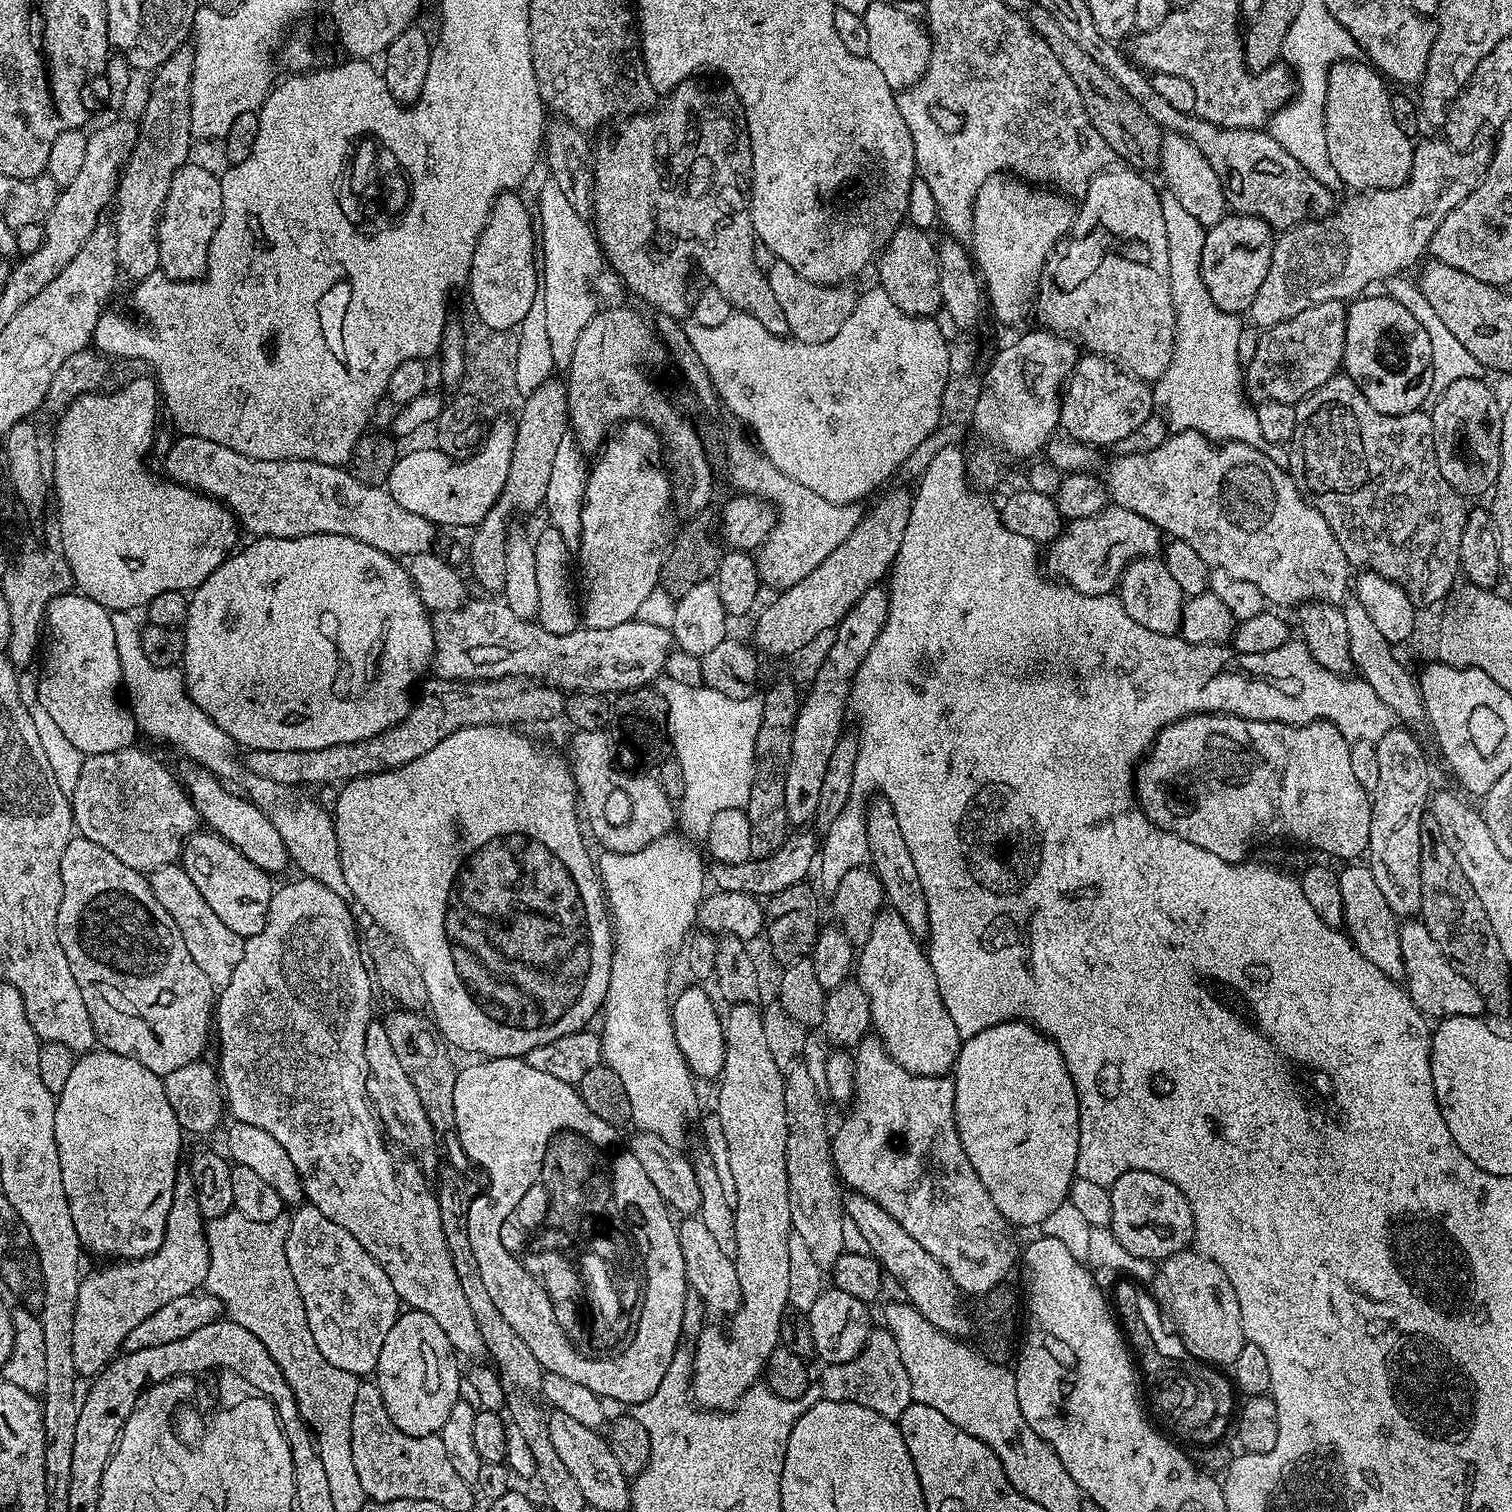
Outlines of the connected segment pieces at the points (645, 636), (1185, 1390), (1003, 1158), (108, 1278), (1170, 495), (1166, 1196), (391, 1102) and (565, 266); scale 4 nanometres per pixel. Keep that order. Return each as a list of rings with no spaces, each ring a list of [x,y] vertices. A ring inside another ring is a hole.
[[[484,598],[488,600],[472,600],[460,605],[453,612],[439,613],[433,619],[432,629],[434,630],[434,638],[436,639],[436,650],[432,653],[431,667],[436,668],[435,675],[441,680],[497,680],[503,676],[529,676],[535,680],[543,680],[549,684],[556,685],[561,690],[568,692],[598,692],[601,694],[619,694],[628,692],[631,688],[642,688],[651,685],[658,676],[663,673],[666,658],[674,650],[674,641],[671,631],[662,626],[656,626],[648,621],[639,618],[622,622],[622,626],[610,626],[610,630],[594,630],[593,628],[577,627],[572,633],[568,634],[552,634],[546,629],[540,627],[538,623],[532,620],[523,620],[518,618],[518,614],[514,614],[514,610],[510,610],[510,606],[504,603],[500,598]]]
[[[1128,1278],[1120,1279],[1124,1280],[1116,1284],[1114,1312],[1131,1351],[1138,1357],[1142,1384],[1143,1387],[1144,1384],[1148,1387],[1148,1396],[1152,1399],[1157,1414],[1181,1436],[1181,1441],[1189,1440],[1189,1445],[1199,1446],[1223,1441],[1224,1431],[1227,1428],[1229,1431],[1230,1417],[1234,1412],[1234,1392],[1230,1387],[1229,1377],[1219,1376],[1215,1367],[1191,1356],[1164,1317],[1154,1310],[1153,1297],[1145,1289],[1144,1293],[1139,1283]]]
[[[1001,1020],[961,1043],[954,1079],[958,1138],[962,1138],[962,1150],[966,1150],[966,1158],[970,1158],[982,1186],[990,1190],[994,1206],[1002,1210],[1013,1226],[1043,1225],[1044,1219],[1067,1201],[1072,1181],[1077,1177],[1080,1103],[1058,1046],[1033,1024],[1023,1020]]]
[[[180,1174],[176,1177],[174,1186],[174,1200],[170,1206],[170,1214],[166,1218],[166,1232],[162,1238],[162,1244],[158,1250],[154,1250],[149,1256],[143,1256],[140,1260],[125,1260],[112,1262],[109,1268],[100,1268],[83,1277],[78,1286],[76,1309],[74,1310],[74,1366],[77,1377],[95,1377],[113,1358],[123,1349],[126,1334],[134,1330],[134,1326],[154,1314],[166,1302],[174,1298],[182,1298],[182,1294],[190,1294],[197,1291],[203,1285],[208,1267],[210,1266],[210,1254],[208,1253],[208,1234],[204,1215],[198,1210],[198,1198],[196,1187],[191,1175]]]
[[[1176,430],[1157,448],[1127,454],[1110,461],[1104,476],[1111,503],[1142,514],[1171,539],[1187,542],[1198,550],[1209,569],[1227,570],[1234,578],[1258,586],[1269,605],[1299,606],[1308,601],[1343,605],[1350,592],[1346,554],[1342,554],[1326,518],[1308,503],[1291,475],[1281,465],[1270,462],[1262,450],[1237,440],[1216,443],[1200,432]]]
[[[1131,1168],[1110,1184],[1111,1230],[1122,1248],[1138,1258],[1153,1262],[1185,1251],[1193,1243],[1194,1214],[1186,1194],[1166,1178],[1153,1172]]]
[[[369,1022],[366,1026],[366,1066],[368,1098],[387,1139],[401,1144],[411,1159],[425,1169],[431,1170],[436,1164],[436,1152],[438,1156],[436,1131],[432,1129],[430,1118],[426,1118],[426,1109],[418,1098],[418,1090],[414,1090],[414,1082],[410,1082],[406,1069],[396,1057],[390,1037],[386,1034],[386,1026],[382,1022]]]
[[[551,178],[540,188],[540,216],[538,212],[538,244],[542,249],[542,285],[546,292],[547,336],[555,367],[567,370],[572,361],[578,334],[586,322],[596,315],[598,303],[592,293],[592,279],[605,267],[606,261],[596,241],[593,225],[574,206]]]

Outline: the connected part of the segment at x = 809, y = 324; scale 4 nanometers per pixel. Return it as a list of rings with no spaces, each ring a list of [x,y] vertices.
[[[773,259],[771,263],[772,265],[767,265],[766,275],[770,282],[770,290],[774,290],[774,298],[778,306],[782,306],[782,314],[788,323],[789,333],[795,339],[807,344],[817,344],[834,338],[842,322],[846,322],[846,318],[854,310],[858,292],[847,288],[844,282],[829,286],[804,280],[794,268],[781,260]]]

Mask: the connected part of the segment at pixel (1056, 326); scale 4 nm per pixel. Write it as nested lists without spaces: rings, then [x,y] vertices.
[[[1112,166],[1103,172],[1097,172],[1088,181],[1088,189],[1079,201],[1076,217],[1072,220],[1072,227],[1069,228],[1068,235],[1064,237],[1061,243],[1056,245],[1052,255],[1044,264],[1044,269],[1040,272],[1038,291],[1034,296],[1036,316],[1044,323],[1041,325],[1045,329],[1059,332],[1075,340],[1081,349],[1092,354],[1103,354],[1119,362],[1138,380],[1155,382],[1160,379],[1161,374],[1166,370],[1166,366],[1170,366],[1172,346],[1176,341],[1176,315],[1174,314],[1172,295],[1170,294],[1170,250],[1166,246],[1166,221],[1162,219],[1160,192],[1144,177],[1147,175],[1141,174],[1128,166],[1116,167]]]

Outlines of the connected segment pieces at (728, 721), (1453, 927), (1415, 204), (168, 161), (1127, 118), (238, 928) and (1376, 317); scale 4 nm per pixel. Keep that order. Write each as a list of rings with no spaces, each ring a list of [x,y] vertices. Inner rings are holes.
[[[687,686],[672,695],[668,703],[668,735],[671,747],[674,749],[674,759],[682,766],[682,778],[684,779],[684,796],[678,802],[678,824],[685,828],[692,836],[707,837],[710,830],[710,822],[714,822],[714,814],[718,810],[730,810],[731,808],[748,807],[748,795],[752,785],[752,768],[756,764],[756,732],[760,729],[760,719],[762,718],[763,703],[755,695],[747,696],[739,700],[738,698],[726,698],[726,694],[718,694],[714,689],[707,686],[695,688]]]
[[[1425,814],[1420,827],[1420,881],[1422,882],[1422,902],[1418,913],[1424,921],[1430,938],[1438,942],[1438,950],[1461,972],[1480,992],[1485,1009],[1504,1016],[1508,1012],[1508,984],[1504,981],[1506,963],[1500,952],[1498,938],[1491,928],[1490,919],[1482,902],[1478,900],[1473,886],[1458,866],[1458,861],[1450,852],[1450,847],[1435,835],[1439,830],[1435,818]]]
[[[1424,140],[1421,144],[1417,143],[1412,150],[1412,165],[1408,174],[1408,180],[1405,184],[1398,185],[1397,188],[1374,188],[1371,190],[1360,190],[1355,194],[1348,194],[1344,201],[1337,203],[1333,211],[1327,216],[1319,218],[1309,218],[1296,224],[1293,228],[1285,228],[1275,237],[1272,246],[1272,257],[1270,258],[1270,270],[1266,270],[1266,278],[1262,282],[1262,286],[1258,286],[1258,298],[1254,298],[1250,309],[1251,323],[1257,329],[1263,330],[1272,328],[1275,324],[1280,324],[1283,320],[1294,318],[1294,314],[1298,314],[1302,310],[1306,310],[1315,304],[1322,302],[1330,302],[1331,300],[1342,300],[1345,302],[1351,301],[1353,298],[1359,297],[1361,293],[1371,286],[1379,285],[1380,281],[1387,276],[1399,276],[1422,254],[1428,252],[1428,244],[1432,241],[1434,230],[1438,230],[1438,226],[1442,222],[1442,218],[1446,214],[1450,214],[1450,210],[1454,210],[1454,206],[1458,206],[1471,192],[1480,185],[1480,180],[1484,176],[1484,171],[1488,168],[1488,164],[1492,160],[1492,152],[1489,149],[1480,148],[1481,146],[1473,147],[1467,152],[1456,152],[1447,142],[1436,140]]]
[[[181,46],[155,69],[152,89],[148,92],[148,101],[144,104],[144,117],[139,117],[136,141],[116,182],[114,208],[116,213],[110,217],[110,223],[116,233],[116,262],[121,273],[124,272],[132,282],[145,280],[158,271],[160,266],[160,243],[156,237],[156,225],[160,223],[160,214],[170,194],[170,182],[177,169],[189,163],[188,151],[194,143],[191,128],[191,74],[194,66],[194,54],[191,47]]]
[[[1035,6],[1029,7],[1026,19],[1028,25],[1046,42],[1046,46],[1054,50],[1058,62],[1062,62],[1062,70],[1066,70],[1066,74],[1078,89],[1087,118],[1094,126],[1094,130],[1102,136],[1102,140],[1110,146],[1113,155],[1119,159],[1120,157],[1126,159],[1123,161],[1136,170],[1157,167],[1160,161],[1161,127],[1154,123],[1142,110],[1142,106],[1139,106],[1138,102],[1135,102],[1134,98],[1114,81],[1114,78],[1110,77],[1108,71],[1098,66],[1098,62],[1094,62],[1094,58],[1090,58],[1090,54],[1086,54],[1086,50],[1082,50],[1082,46],[1078,46],[1078,42],[1074,42],[1062,30],[1062,26],[1058,26],[1058,22],[1054,22],[1054,18],[1050,18],[1050,14],[1046,14],[1046,10]]]
[[[197,830],[184,841],[182,867],[190,874],[190,882],[198,886],[198,894],[206,898],[206,906],[242,937],[257,936],[266,926],[274,891],[273,877],[263,872],[246,854],[211,830]]]
[[[1372,294],[1353,299],[1344,313],[1343,371],[1360,387],[1366,402],[1370,402],[1370,406],[1374,406],[1374,410],[1382,414],[1397,416],[1423,409],[1424,399],[1430,396],[1432,386],[1430,338],[1426,330],[1422,330],[1422,322],[1418,322],[1418,318],[1414,318],[1414,314],[1410,314],[1406,306],[1383,294],[1368,295]]]

